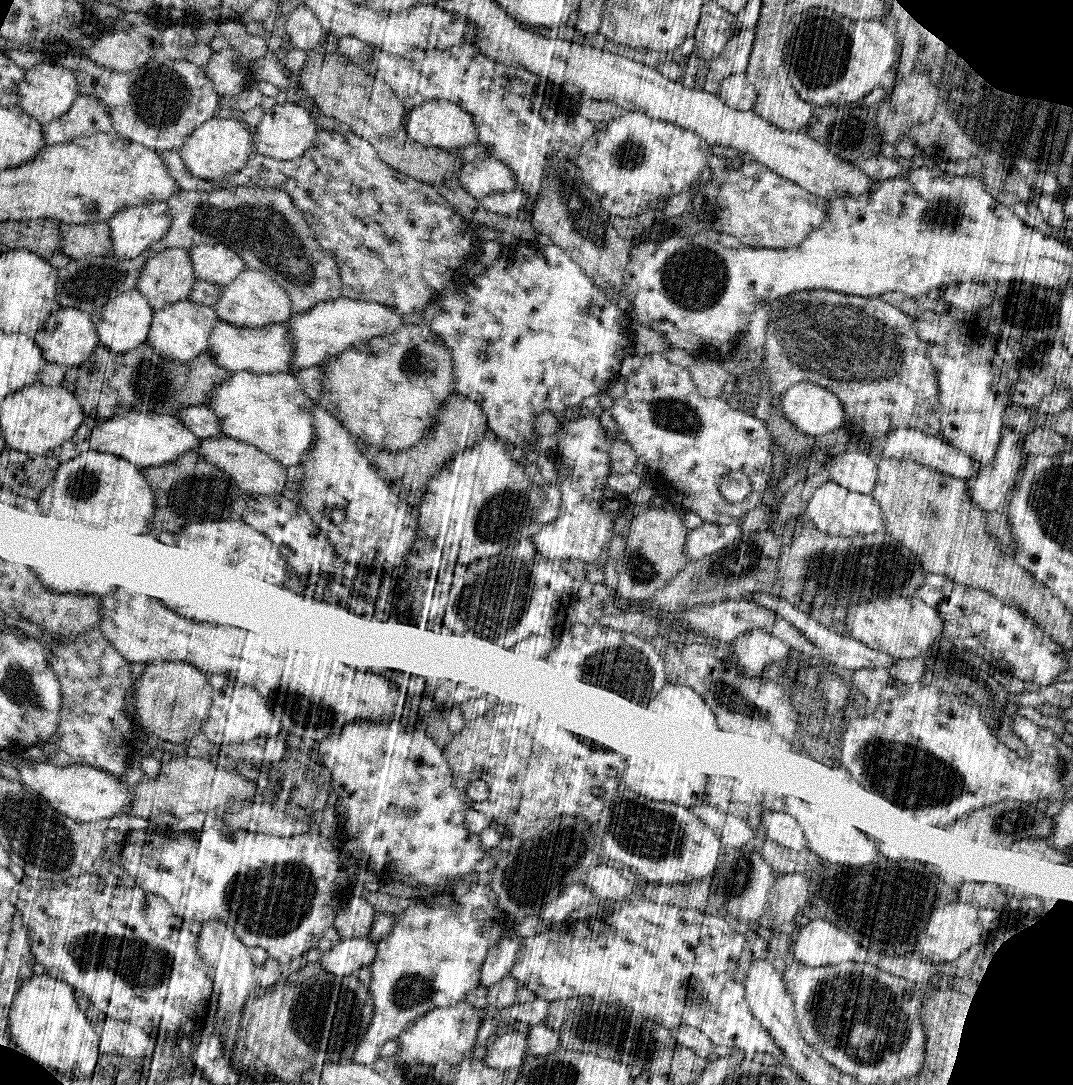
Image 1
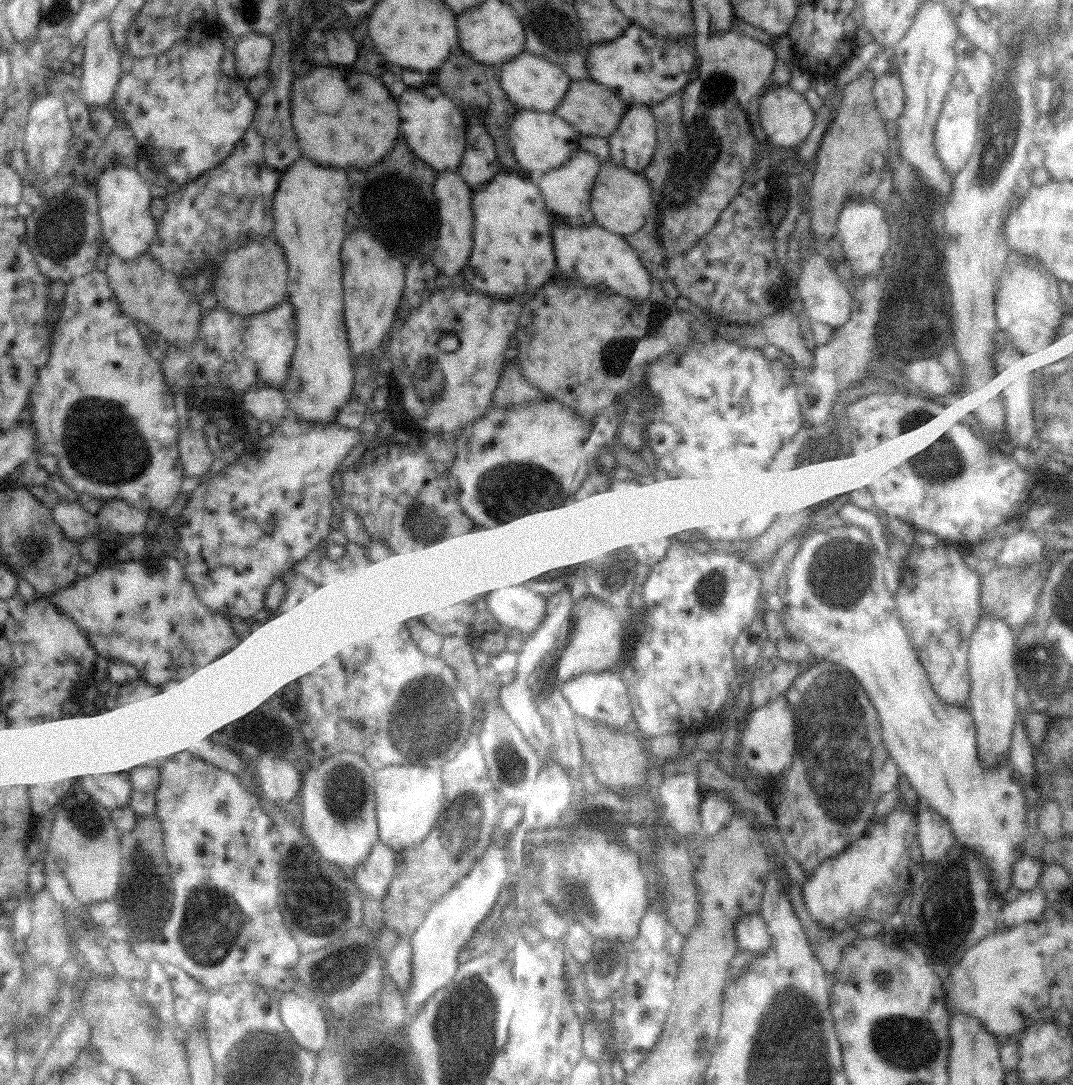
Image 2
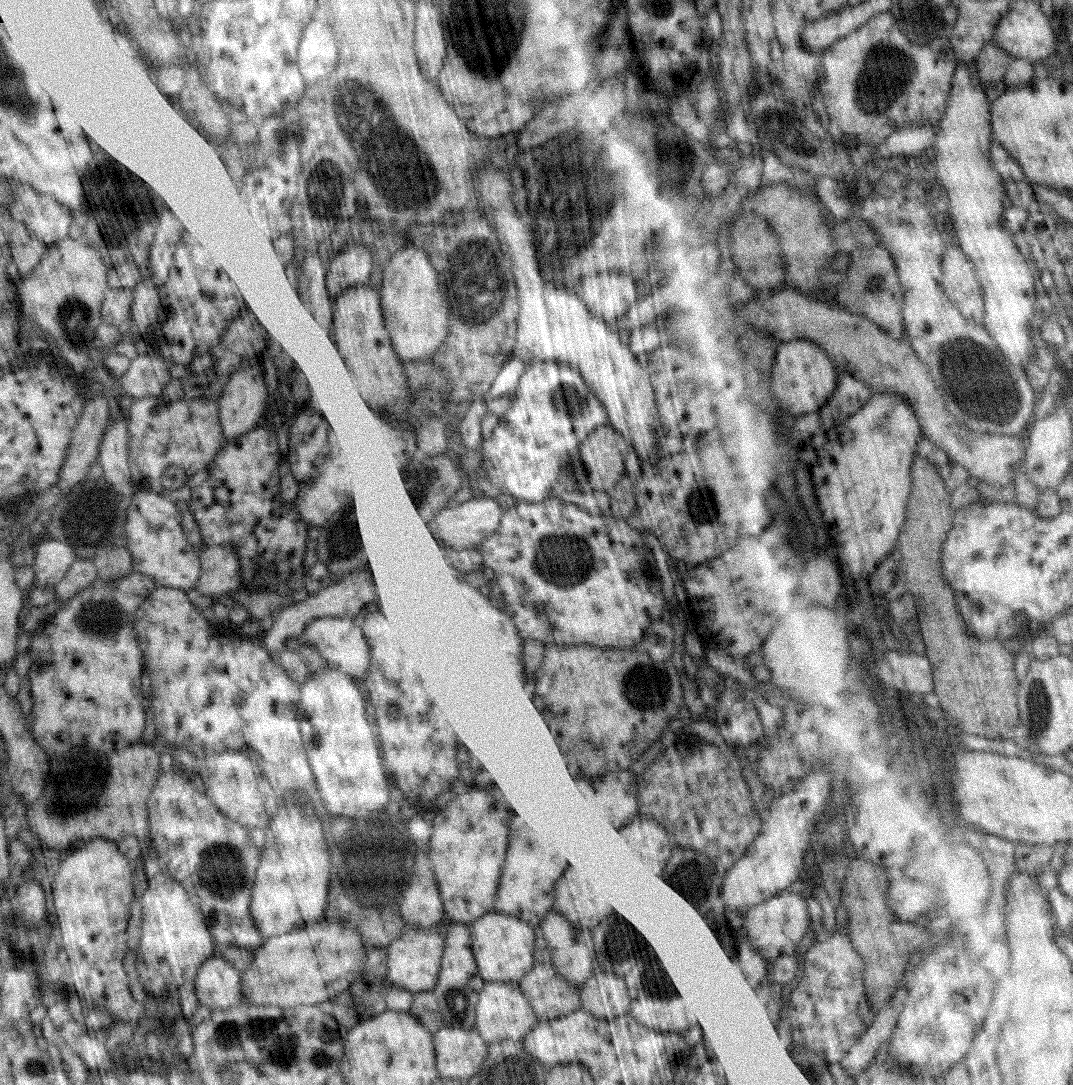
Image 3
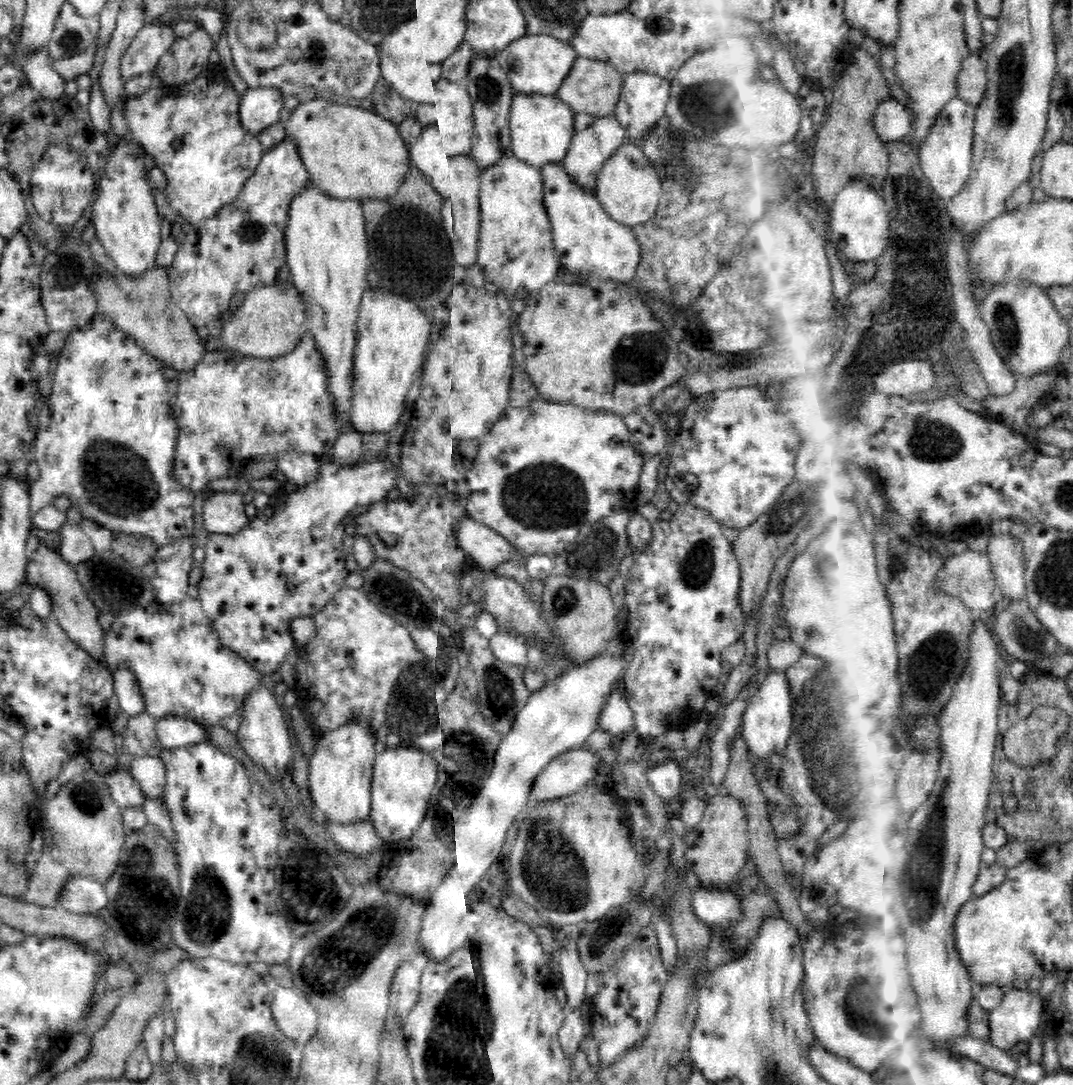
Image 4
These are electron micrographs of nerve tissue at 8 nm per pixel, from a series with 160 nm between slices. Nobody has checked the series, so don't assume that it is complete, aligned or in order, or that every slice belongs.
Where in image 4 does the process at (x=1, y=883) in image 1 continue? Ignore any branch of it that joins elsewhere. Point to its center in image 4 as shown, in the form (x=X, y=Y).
(x=7, y=204)

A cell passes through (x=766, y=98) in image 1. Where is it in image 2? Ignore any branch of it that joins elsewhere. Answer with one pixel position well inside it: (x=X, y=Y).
(x=1013, y=595)

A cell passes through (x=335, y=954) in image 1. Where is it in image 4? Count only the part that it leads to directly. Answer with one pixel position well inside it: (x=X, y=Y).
(x=75, y=546)

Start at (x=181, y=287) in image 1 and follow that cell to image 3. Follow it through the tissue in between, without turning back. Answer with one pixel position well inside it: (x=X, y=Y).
(x=550, y=995)

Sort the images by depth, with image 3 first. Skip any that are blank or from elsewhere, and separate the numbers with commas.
3, 4, 2, 1

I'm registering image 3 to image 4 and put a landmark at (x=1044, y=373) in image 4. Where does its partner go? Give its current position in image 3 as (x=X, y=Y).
(x=1068, y=687)

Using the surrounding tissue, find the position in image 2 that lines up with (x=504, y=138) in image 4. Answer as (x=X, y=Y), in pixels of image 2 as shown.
(x=491, y=147)

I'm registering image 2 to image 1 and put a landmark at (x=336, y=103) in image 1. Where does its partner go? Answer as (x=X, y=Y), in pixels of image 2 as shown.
(x=838, y=145)

